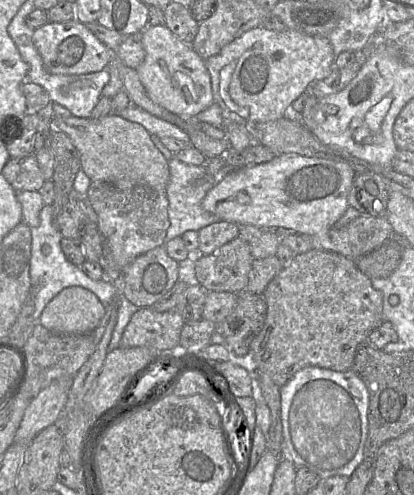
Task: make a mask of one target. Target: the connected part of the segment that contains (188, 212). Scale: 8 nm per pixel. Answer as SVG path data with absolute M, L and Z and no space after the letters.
M176 156L168 161L170 169L170 181L166 188L166 194L169 201L168 215L169 228L166 234L166 242L181 237L186 231L199 231L212 223L221 221L216 215L213 215L203 208L203 198L208 190L203 188L201 181L207 175L205 165L191 165L183 163Z

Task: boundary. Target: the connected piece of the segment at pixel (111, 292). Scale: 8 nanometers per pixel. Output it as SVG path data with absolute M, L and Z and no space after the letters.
M44 205L39 214L40 224L38 227L31 228L31 258L30 258L30 297L34 301L33 318L35 324L39 323L39 318L46 305L64 288L80 286L94 293L104 304L105 308L116 297L117 288L108 280L93 280L88 277L80 267L69 262L62 249L62 234L56 226L54 220L53 207Z

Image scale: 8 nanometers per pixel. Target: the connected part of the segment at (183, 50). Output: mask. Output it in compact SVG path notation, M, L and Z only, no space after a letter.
M147 26L141 33L145 58L136 69L150 99L180 117L195 117L214 103L206 61L167 26Z

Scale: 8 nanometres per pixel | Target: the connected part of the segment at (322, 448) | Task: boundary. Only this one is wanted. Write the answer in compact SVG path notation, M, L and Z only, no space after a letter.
M307 366L299 370L280 388L282 433L285 445L296 469L306 467L320 479L333 475L350 477L364 460L368 438L368 410L370 396L365 383L352 370L335 371Z

